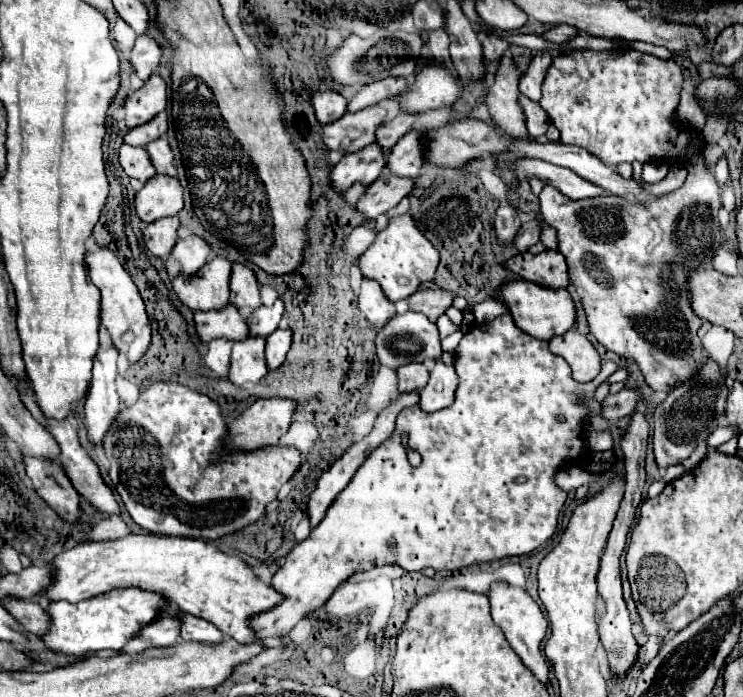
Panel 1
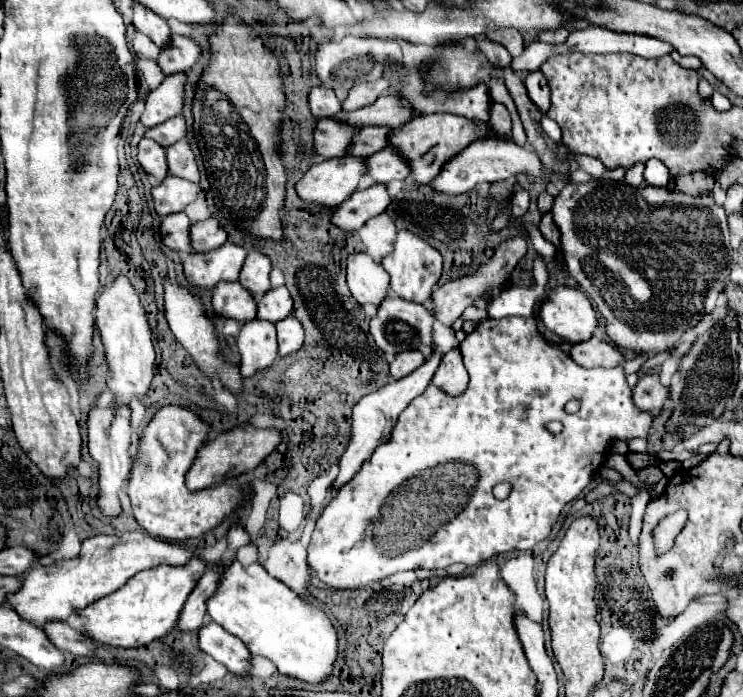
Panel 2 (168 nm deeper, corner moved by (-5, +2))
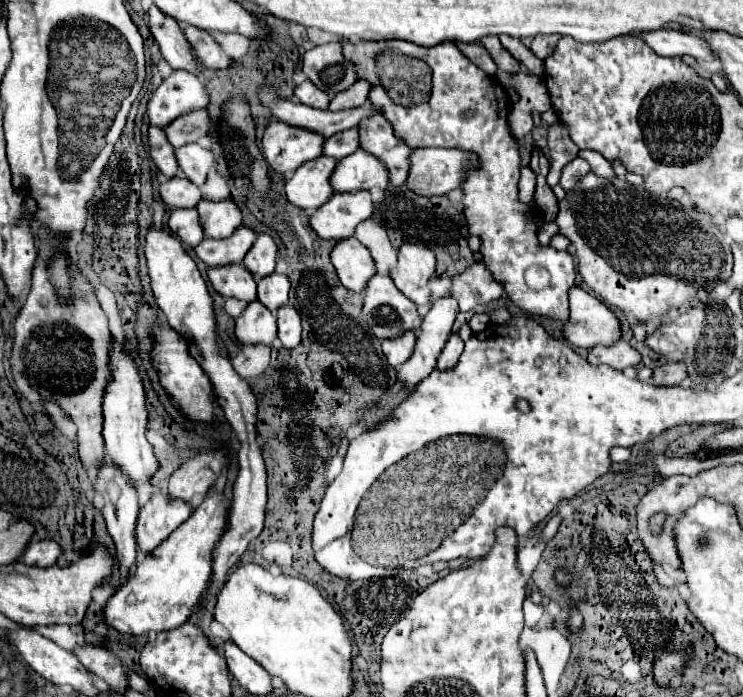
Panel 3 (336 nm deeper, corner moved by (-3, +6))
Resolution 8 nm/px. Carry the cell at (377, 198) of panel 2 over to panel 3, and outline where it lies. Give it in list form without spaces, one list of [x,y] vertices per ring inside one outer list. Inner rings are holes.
[[[368,190],[334,194],[310,216],[310,226],[322,238],[348,238],[354,228],[372,216],[374,202]]]

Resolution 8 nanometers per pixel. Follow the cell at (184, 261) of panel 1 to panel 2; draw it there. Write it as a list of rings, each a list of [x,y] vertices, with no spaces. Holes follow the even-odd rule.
[[[206,218],[202,222],[192,224],[190,238],[192,238],[194,252],[208,252],[220,248],[228,240],[228,234],[222,230],[216,218]]]

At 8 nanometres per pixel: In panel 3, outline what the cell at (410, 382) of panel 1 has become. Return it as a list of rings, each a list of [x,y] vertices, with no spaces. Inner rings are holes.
[[[406,332],[404,336],[400,336],[396,340],[384,340],[382,342],[382,352],[388,358],[390,366],[398,370],[412,356],[414,346],[416,346],[416,334]]]

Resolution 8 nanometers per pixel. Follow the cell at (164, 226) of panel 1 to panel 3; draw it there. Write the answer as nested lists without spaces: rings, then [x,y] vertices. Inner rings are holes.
[[[194,208],[192,210],[172,210],[168,218],[168,226],[174,236],[178,236],[184,244],[192,248],[200,244],[200,240],[204,238],[200,222],[198,222],[198,212]]]

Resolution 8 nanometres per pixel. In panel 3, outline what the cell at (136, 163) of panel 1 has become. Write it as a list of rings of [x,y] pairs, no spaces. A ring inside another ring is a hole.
[[[150,126],[150,130],[148,130],[148,148],[150,148],[150,158],[154,160],[156,168],[166,178],[172,178],[178,172],[178,164],[176,164],[174,148],[168,144],[162,128]]]

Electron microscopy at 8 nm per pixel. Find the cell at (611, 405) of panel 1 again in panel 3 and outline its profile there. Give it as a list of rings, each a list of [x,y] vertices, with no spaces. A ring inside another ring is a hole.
[[[660,364],[654,368],[652,384],[654,386],[678,386],[686,378],[684,364]]]

